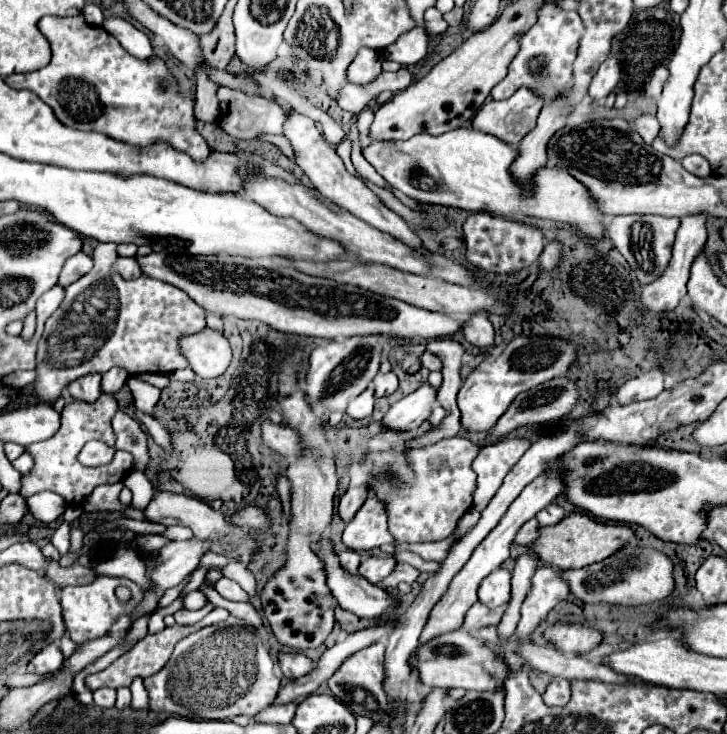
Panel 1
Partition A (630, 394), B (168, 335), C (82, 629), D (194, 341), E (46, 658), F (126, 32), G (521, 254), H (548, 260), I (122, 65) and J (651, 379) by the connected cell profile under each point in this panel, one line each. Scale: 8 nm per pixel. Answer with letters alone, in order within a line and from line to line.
A J
B
C
D
E
F
G
H
I

